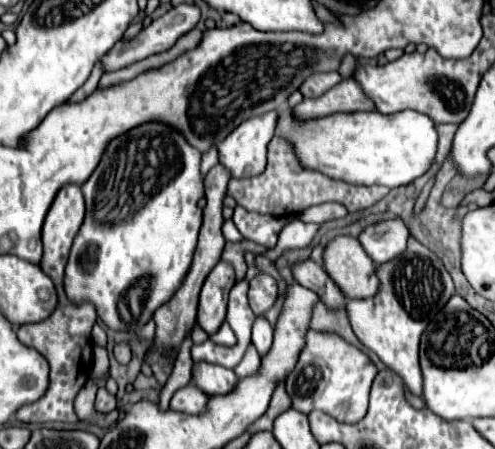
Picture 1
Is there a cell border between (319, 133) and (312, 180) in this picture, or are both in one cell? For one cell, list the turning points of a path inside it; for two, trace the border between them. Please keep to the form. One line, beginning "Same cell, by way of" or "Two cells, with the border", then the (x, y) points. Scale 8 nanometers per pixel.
Two cells, with the border (279, 136), (284, 140), (290, 141), (292, 148), (296, 150), (298, 160), (306, 168), (316, 169), (327, 177), (340, 179), (352, 184)

